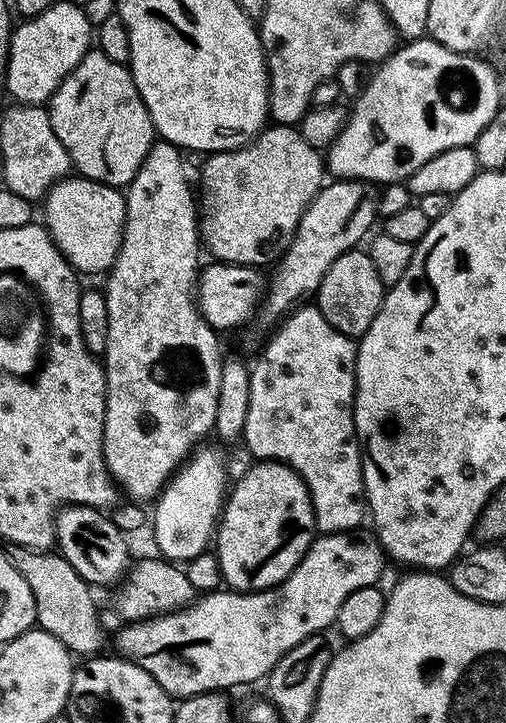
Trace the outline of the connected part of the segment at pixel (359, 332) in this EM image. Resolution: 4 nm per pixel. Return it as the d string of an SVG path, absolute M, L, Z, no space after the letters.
M359 247L351 248L346 254L334 258L330 270L322 278L322 282L314 293L314 303L322 310L326 322L334 326L342 334L359 338L370 330L370 322L378 314L384 301L386 286L382 278L378 278L378 270L374 270L374 262L370 262L367 251Z

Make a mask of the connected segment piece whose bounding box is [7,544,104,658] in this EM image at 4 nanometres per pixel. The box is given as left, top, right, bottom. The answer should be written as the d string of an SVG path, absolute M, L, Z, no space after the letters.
M13 544L7 549L7 553L18 574L26 578L26 586L30 586L30 594L34 594L36 624L41 630L54 634L54 638L58 638L58 642L62 642L62 646L66 646L68 651L77 657L88 658L99 653L103 649L100 647L104 644L104 628L100 625L99 614L96 613L96 600L92 597L93 589L78 574L78 570L74 570L74 566L70 566L70 562L66 562L66 558L56 550L39 552L33 548L23 548Z

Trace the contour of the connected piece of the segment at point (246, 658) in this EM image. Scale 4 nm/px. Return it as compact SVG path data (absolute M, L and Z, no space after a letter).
M329 532L320 534L315 537L312 545L305 557L302 558L301 564L293 570L288 578L277 585L275 588L263 589L261 592L237 592L233 590L217 590L205 593L199 598L192 601L187 608L182 608L178 612L167 612L165 616L154 616L151 620L138 620L135 622L125 623L124 629L116 636L115 651L119 653L123 659L133 660L138 666L142 666L142 670L150 673L157 682L162 686L162 690L166 690L169 696L173 698L183 698L185 696L197 696L203 692L214 692L217 690L225 690L224 688L236 688L239 684L252 684L255 680L263 681L271 672L273 666L280 661L294 646L301 644L306 638L323 633L323 628L331 629L336 623L336 615L338 614L338 606L342 606L342 602L346 602L346 598L350 594L354 594L354 590L362 590L362 586L370 586L371 584L379 585L380 571L386 565L385 557L382 555L379 540L371 535L360 536L361 534L353 534L351 532Z

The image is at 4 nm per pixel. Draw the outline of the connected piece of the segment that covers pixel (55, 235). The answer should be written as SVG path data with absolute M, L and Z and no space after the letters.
M69 174L48 191L42 201L43 227L48 229L58 250L68 259L77 273L107 273L123 242L125 193L87 176Z

